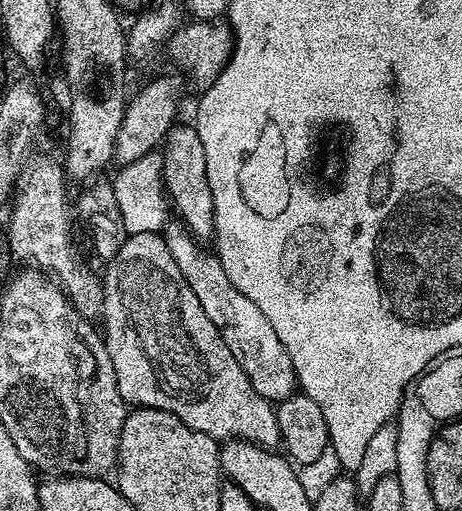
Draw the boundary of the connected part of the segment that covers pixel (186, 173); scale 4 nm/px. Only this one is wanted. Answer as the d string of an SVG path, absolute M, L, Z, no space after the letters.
M176 124L167 132L166 144L162 146L163 159L163 188L169 198L170 204L179 211L178 220L186 225L192 237L200 243L207 243L215 235L215 216L213 215L213 191L209 191L209 179L205 175L205 146L201 144L201 135L197 135L194 124Z

